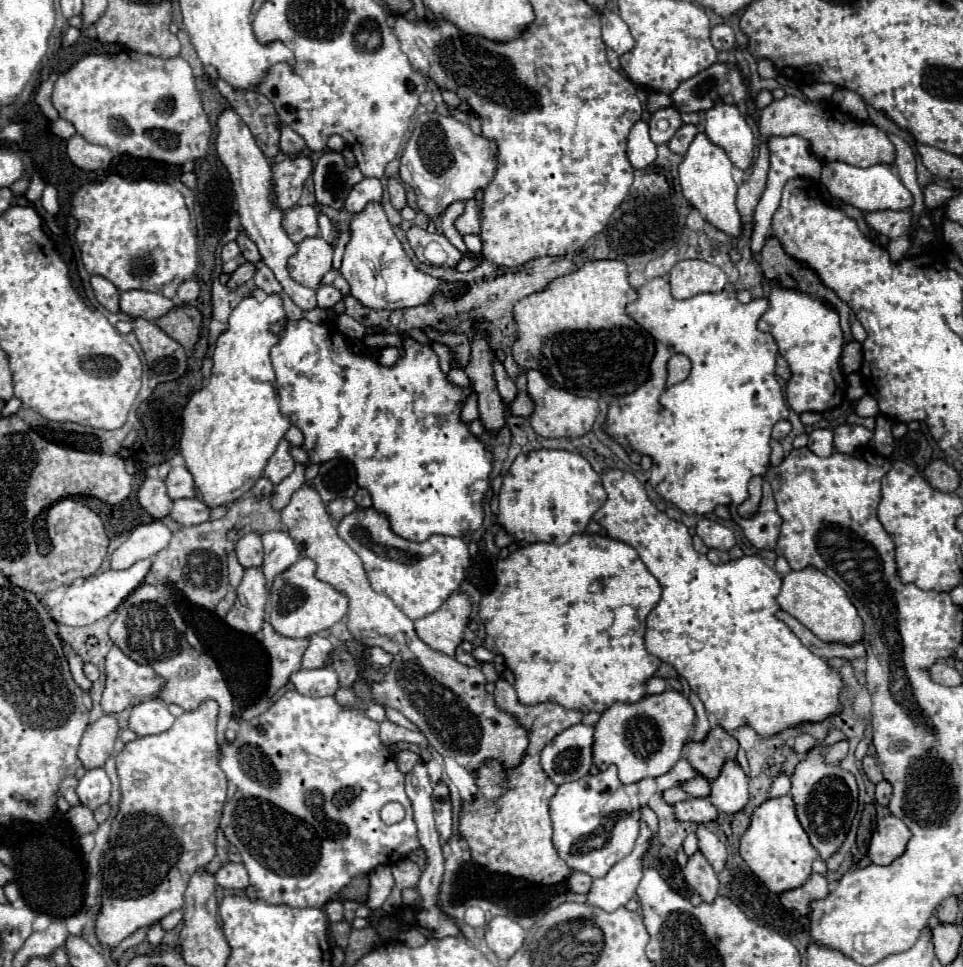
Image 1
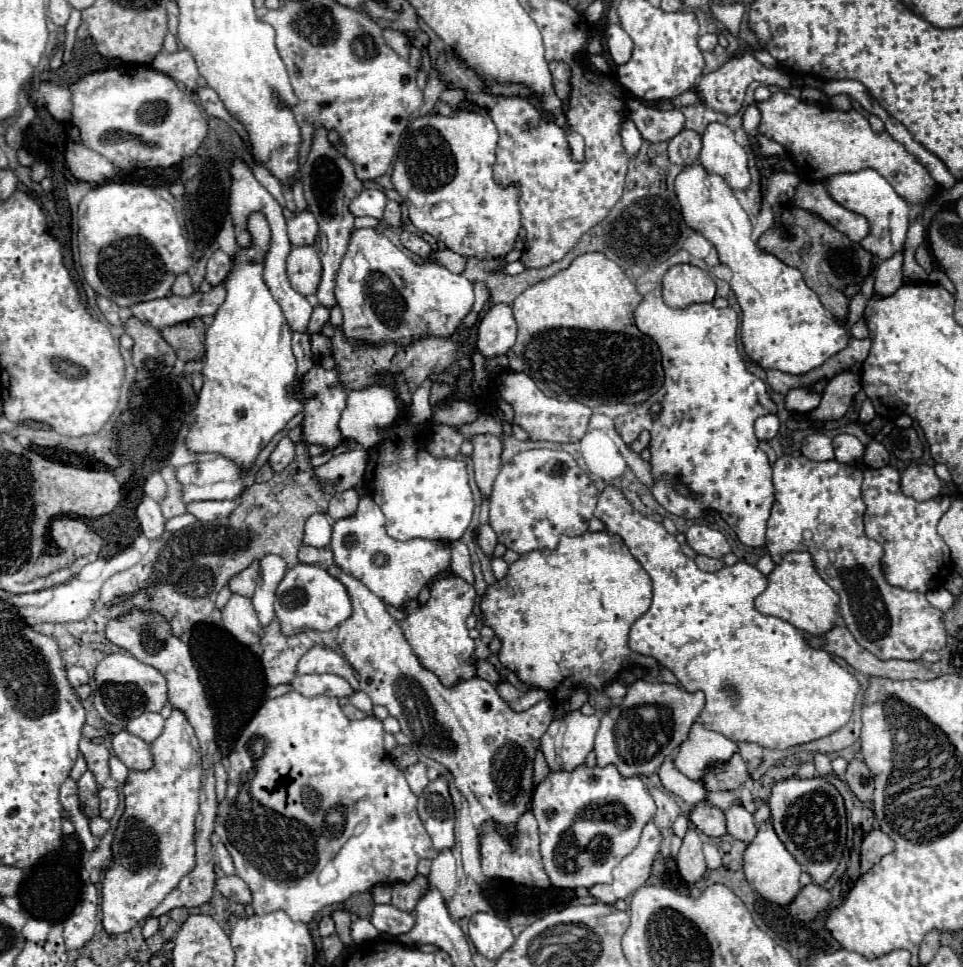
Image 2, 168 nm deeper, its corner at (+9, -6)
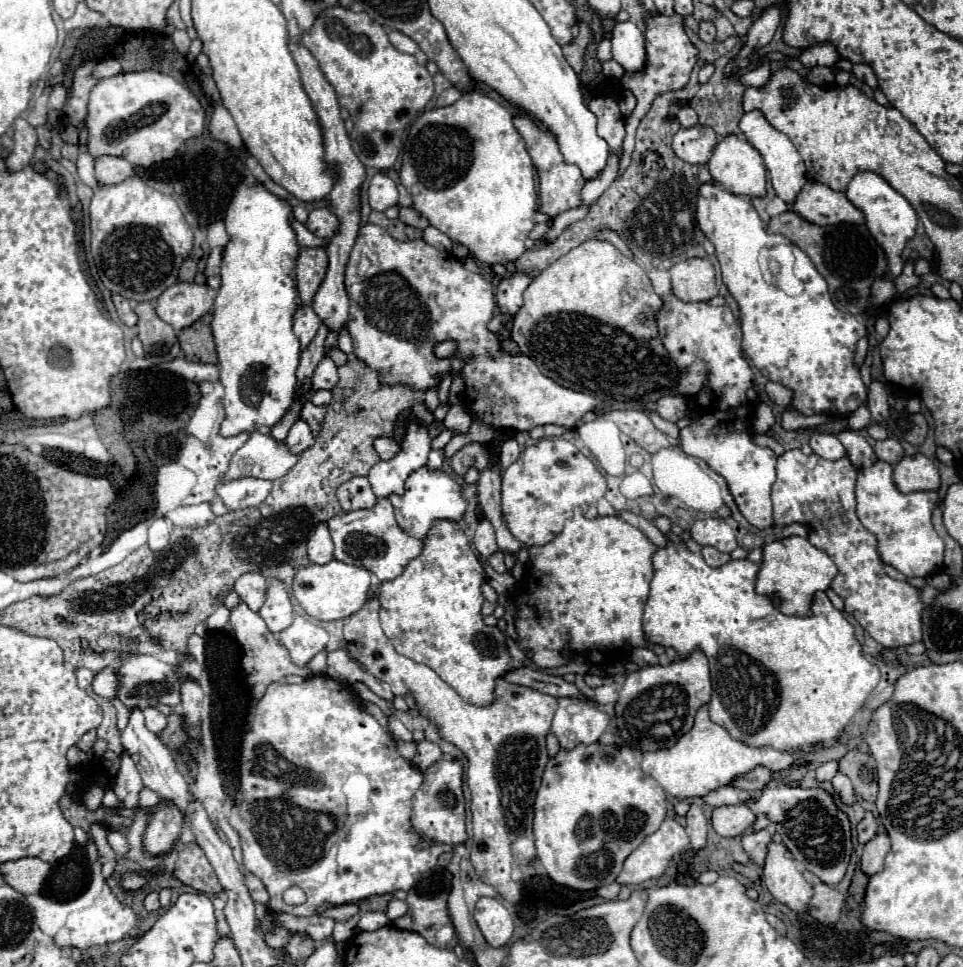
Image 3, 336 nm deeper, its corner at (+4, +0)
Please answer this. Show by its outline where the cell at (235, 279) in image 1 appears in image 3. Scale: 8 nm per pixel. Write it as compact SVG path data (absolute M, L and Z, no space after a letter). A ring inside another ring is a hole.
M176 282L156 300L156 312L164 322L180 332L204 316L212 308L214 298L216 290L208 288L206 284L200 286L194 282Z

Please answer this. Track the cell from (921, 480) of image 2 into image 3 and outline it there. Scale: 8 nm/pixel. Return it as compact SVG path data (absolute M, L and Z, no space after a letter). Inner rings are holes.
M922 454L904 456L894 466L894 484L902 494L918 492L918 490L938 490L940 474L938 464Z

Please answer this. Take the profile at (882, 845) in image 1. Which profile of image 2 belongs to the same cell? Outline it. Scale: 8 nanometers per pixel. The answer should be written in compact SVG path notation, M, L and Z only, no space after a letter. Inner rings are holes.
M871 830L861 844L861 872L867 872L885 854L891 854L891 850L895 850L895 842L883 830Z

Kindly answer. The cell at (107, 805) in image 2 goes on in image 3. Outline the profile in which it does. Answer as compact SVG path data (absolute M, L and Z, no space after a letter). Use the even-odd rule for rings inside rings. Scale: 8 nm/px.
M122 752L120 756L120 770L112 790L118 796L118 808L134 810L138 806L138 798L140 798L140 792L144 790L144 782L128 752Z

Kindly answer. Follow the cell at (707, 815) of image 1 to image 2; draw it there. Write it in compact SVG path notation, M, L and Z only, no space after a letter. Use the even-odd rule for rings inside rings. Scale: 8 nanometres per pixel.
M709 804L693 806L693 810L689 812L689 822L707 836L723 836L727 832L723 812Z

